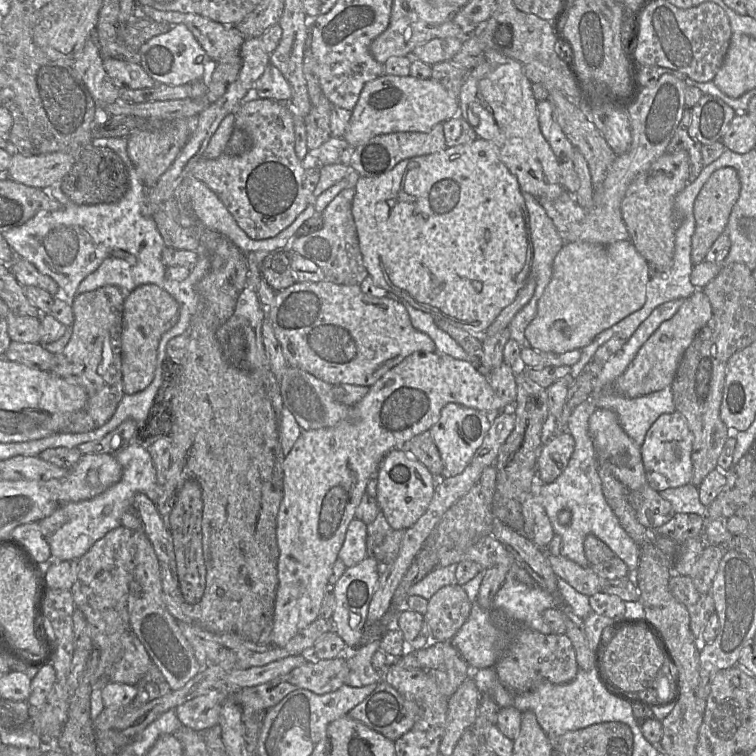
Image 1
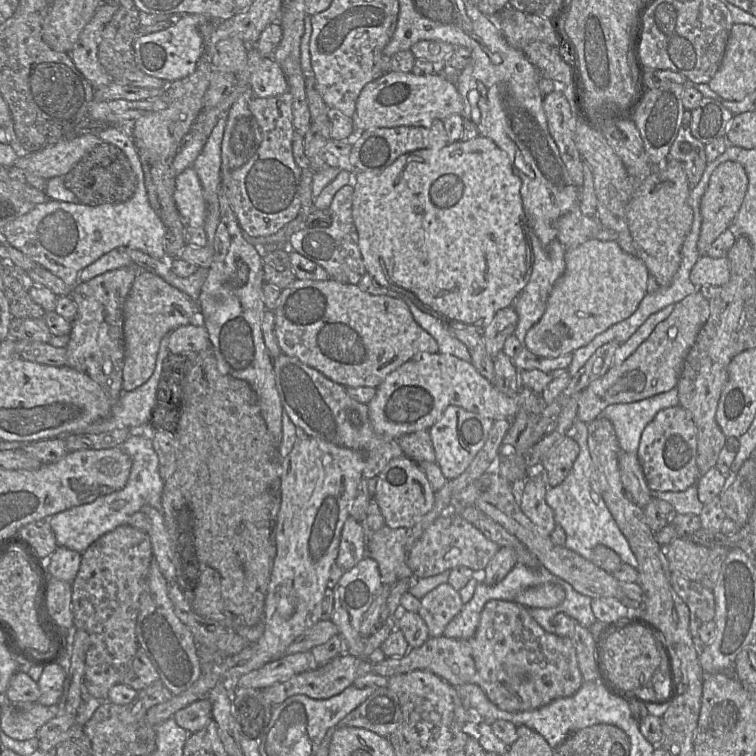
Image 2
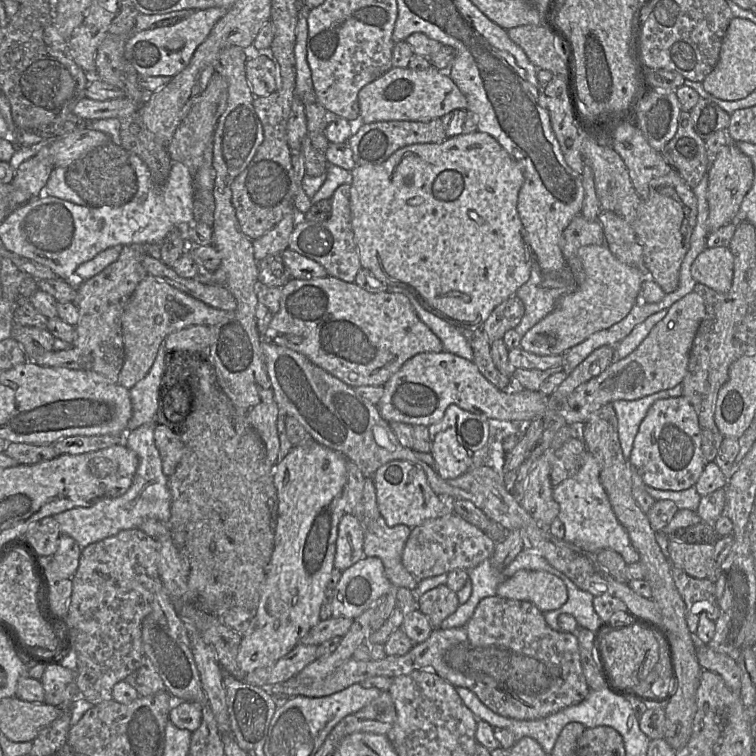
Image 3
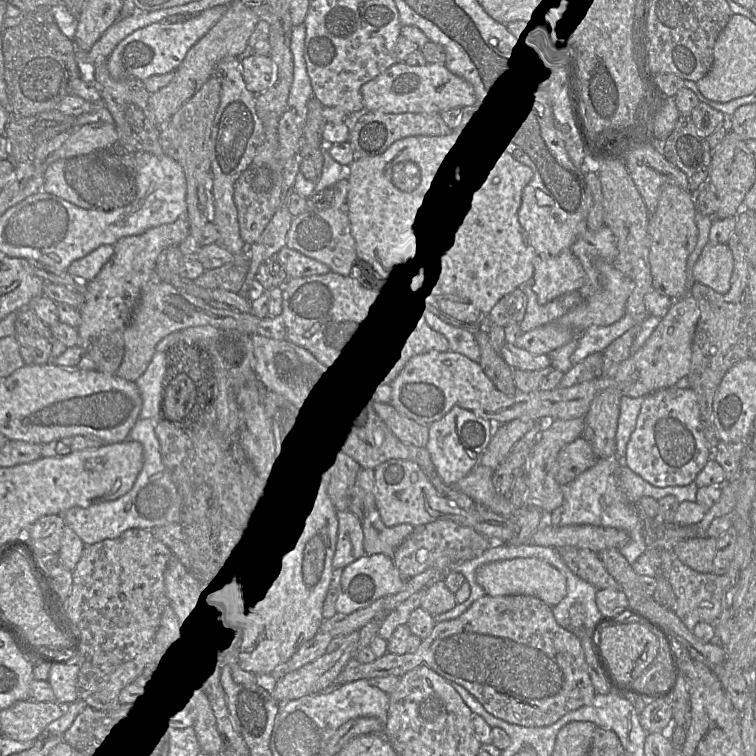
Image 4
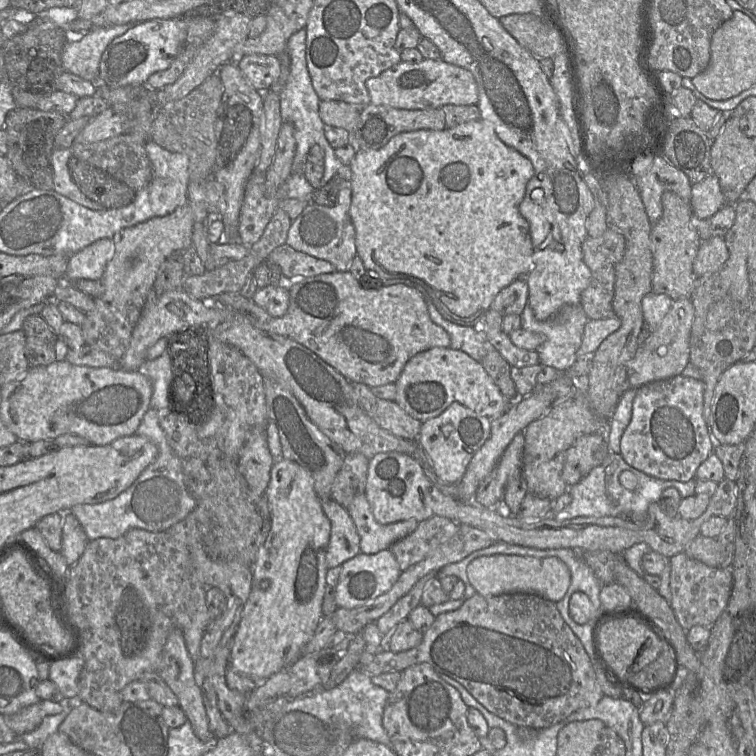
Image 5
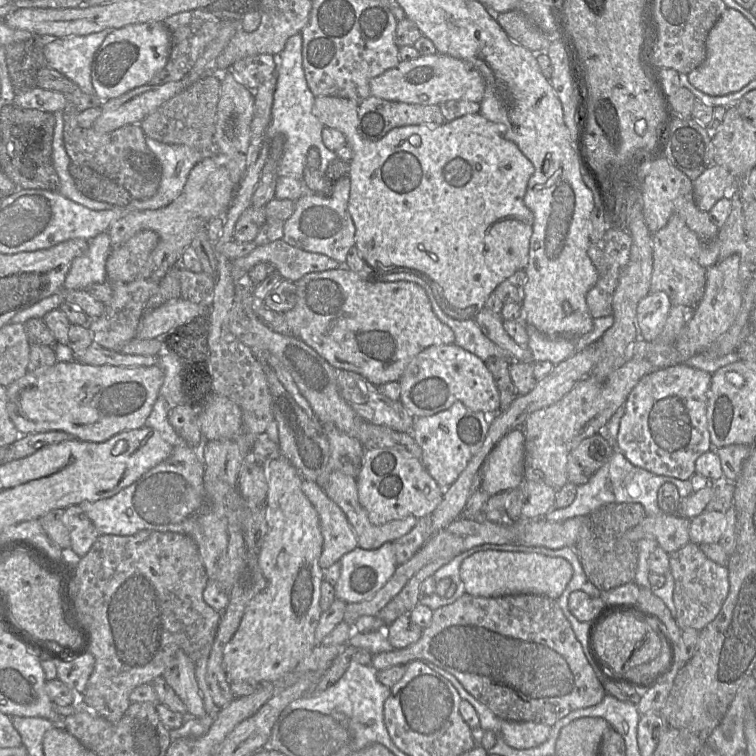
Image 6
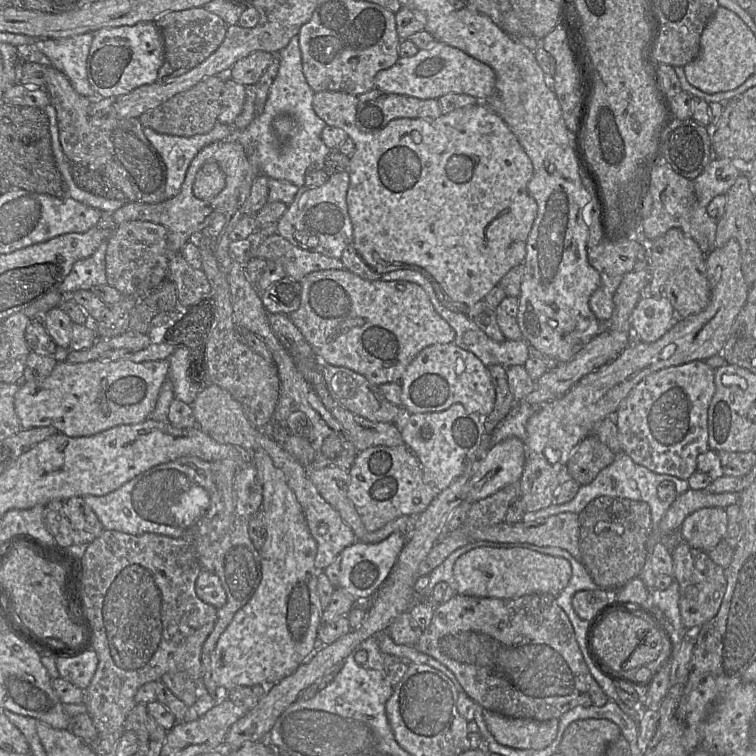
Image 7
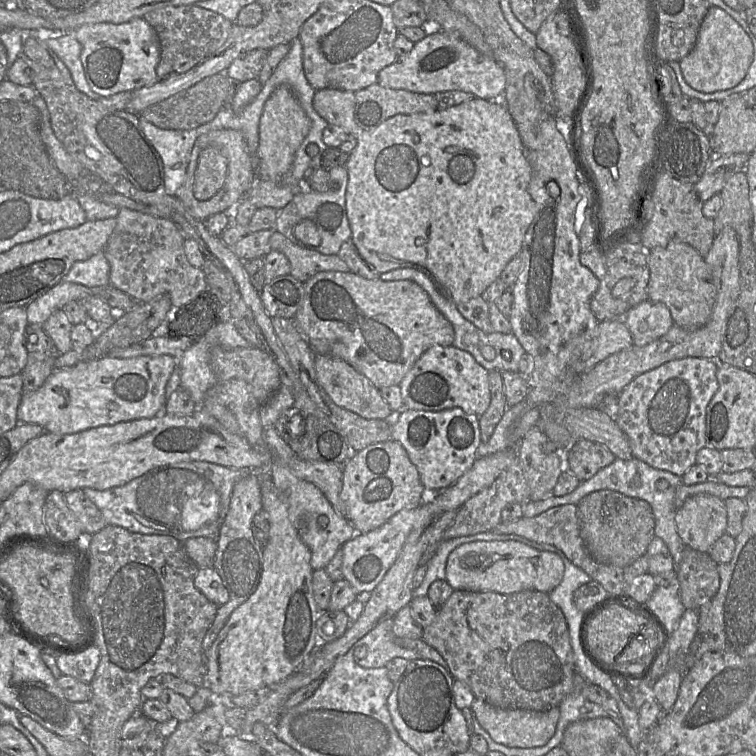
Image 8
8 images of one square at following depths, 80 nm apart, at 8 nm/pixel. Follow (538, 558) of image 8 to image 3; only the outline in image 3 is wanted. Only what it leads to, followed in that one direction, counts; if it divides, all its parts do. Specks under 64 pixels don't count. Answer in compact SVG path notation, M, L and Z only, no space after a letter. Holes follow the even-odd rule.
M519 570L497 588L503 598L528 601L540 611L559 609L568 598L567 587L557 576L545 571Z

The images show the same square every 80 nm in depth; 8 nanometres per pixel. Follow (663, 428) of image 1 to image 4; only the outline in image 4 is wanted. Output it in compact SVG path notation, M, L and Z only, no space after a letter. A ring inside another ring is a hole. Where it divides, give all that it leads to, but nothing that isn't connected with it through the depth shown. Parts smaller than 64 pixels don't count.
M672 386L652 392L644 397L636 427L627 443L623 463L634 473L656 487L685 486L695 481L712 452L707 444L700 421L699 404L694 391Z

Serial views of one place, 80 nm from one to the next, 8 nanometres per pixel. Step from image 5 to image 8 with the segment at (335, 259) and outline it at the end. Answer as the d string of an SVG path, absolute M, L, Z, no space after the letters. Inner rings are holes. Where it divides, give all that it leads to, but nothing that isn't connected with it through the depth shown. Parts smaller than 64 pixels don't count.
M336 167L331 169L329 174L331 179L338 183L338 189L326 193L319 193L309 190L302 184L301 190L296 192L293 199L284 208L279 210L274 229L299 246L315 249L325 255L338 255L342 244L351 239L352 236L345 207L348 172L346 167ZM304 219L313 221L317 226L321 236L319 246L306 246L296 238L294 233L295 226Z

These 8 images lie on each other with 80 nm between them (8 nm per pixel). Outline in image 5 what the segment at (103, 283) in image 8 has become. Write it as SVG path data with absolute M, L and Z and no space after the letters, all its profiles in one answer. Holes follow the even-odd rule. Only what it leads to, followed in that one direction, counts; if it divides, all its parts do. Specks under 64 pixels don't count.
M102 238L69 258L66 279L100 280L108 262L114 254L114 243L111 238Z

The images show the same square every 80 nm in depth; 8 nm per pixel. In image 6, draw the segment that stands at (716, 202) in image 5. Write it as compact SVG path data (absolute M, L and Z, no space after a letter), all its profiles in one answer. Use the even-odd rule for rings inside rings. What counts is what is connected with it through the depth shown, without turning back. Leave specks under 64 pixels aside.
M711 164L693 181L697 207L702 211L709 212L719 199L729 195L737 183L738 181L726 168Z

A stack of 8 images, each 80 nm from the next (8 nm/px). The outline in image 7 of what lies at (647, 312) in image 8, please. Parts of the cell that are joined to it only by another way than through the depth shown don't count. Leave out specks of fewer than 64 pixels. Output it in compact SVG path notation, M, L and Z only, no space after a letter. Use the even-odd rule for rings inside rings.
M645 293L631 314L633 340L655 342L669 330L675 320L674 308L667 298Z

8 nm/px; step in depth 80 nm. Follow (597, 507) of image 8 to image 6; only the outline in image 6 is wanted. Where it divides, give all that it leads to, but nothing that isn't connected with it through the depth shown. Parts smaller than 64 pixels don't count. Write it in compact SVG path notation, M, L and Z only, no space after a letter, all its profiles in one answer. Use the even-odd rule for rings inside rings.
M610 503L588 516L588 524L580 531L574 546L588 580L601 592L634 581L637 565L637 542L626 538L626 533L646 517L640 503Z

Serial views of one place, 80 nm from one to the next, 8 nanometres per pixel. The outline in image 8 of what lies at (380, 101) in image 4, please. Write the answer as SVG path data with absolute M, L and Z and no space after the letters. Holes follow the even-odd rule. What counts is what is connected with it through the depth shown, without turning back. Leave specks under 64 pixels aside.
M428 29L425 38L414 44L406 55L382 69L377 83L391 89L407 90L420 94L437 94L460 90L484 100L499 100L506 89L504 68L488 56L455 35L439 29Z

